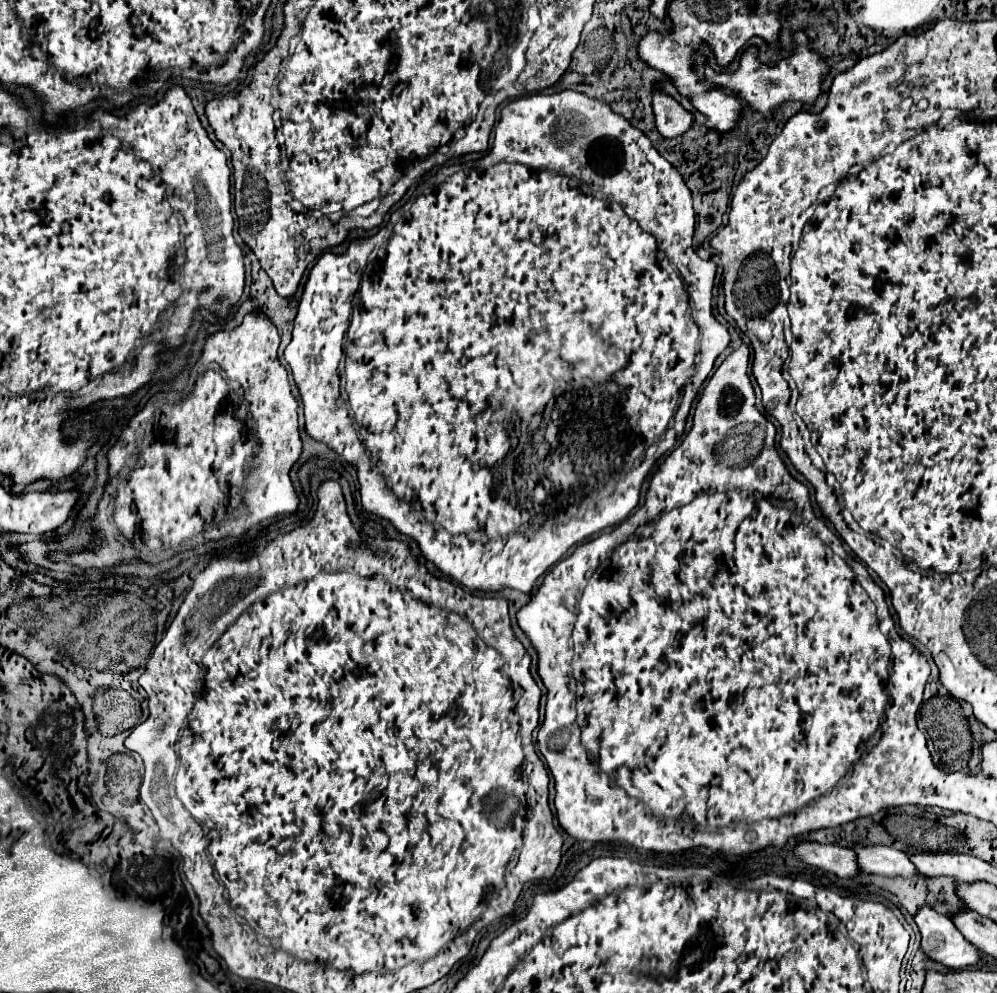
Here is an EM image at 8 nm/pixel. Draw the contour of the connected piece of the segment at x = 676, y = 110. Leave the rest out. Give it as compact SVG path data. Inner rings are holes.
M659 90L653 94L653 112L657 120L657 130L661 136L679 136L693 124L693 114L689 114L677 100L663 96Z

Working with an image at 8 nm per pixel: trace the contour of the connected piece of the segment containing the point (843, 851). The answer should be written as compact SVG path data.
M797 842L793 854L801 862L833 872L839 878L851 878L859 872L855 862L855 852L851 852L851 848L843 848L837 844L823 846L819 842Z

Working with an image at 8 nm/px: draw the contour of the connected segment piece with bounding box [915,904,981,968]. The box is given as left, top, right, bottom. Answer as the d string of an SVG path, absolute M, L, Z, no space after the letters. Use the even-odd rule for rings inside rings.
M931 906L919 908L915 922L923 938L921 948L929 958L949 968L963 968L963 964L975 964L981 958L979 950L963 938L955 924Z

